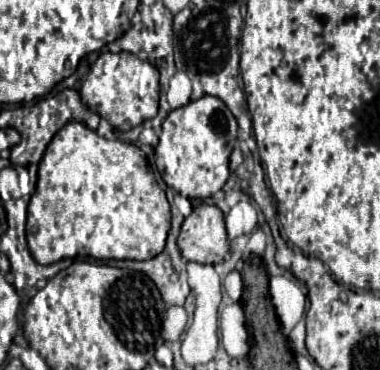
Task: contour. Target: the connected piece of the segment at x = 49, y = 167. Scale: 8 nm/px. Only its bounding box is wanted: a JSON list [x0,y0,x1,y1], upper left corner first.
[27,122,171,264]

